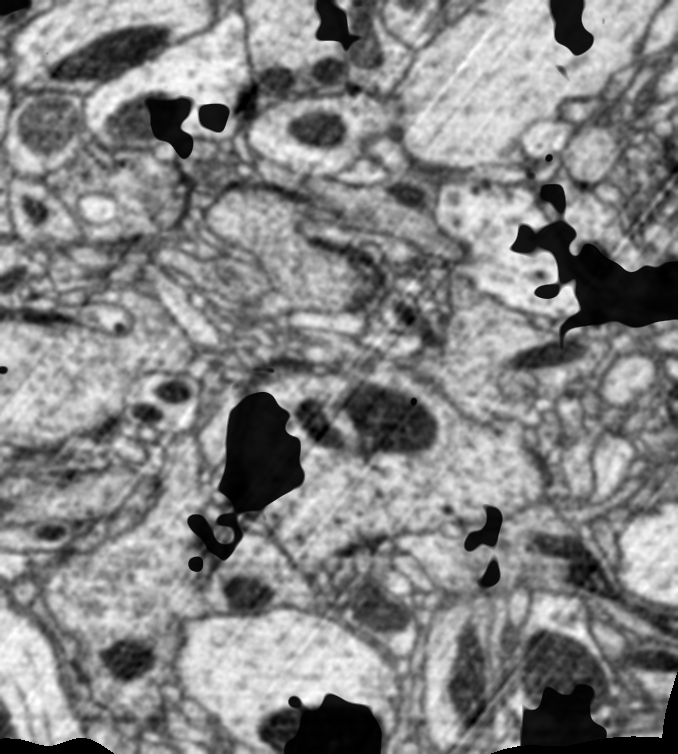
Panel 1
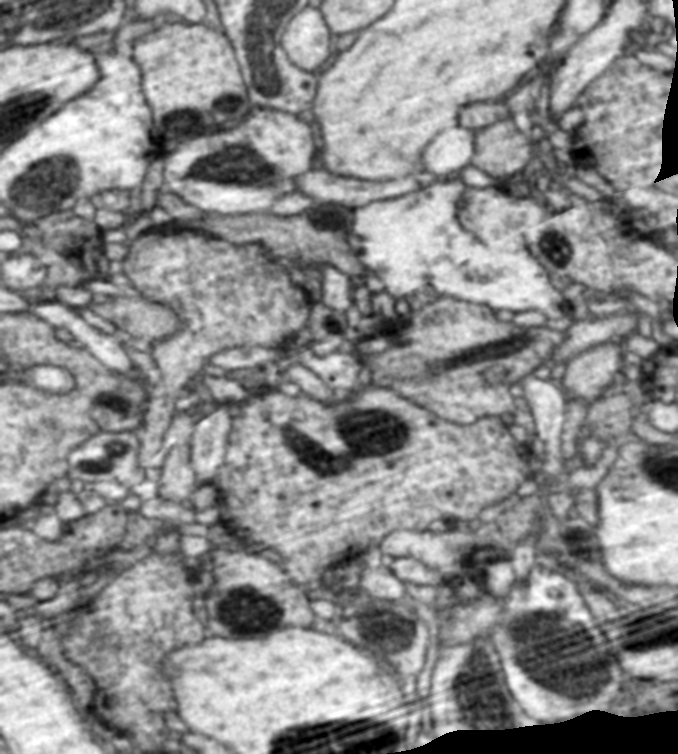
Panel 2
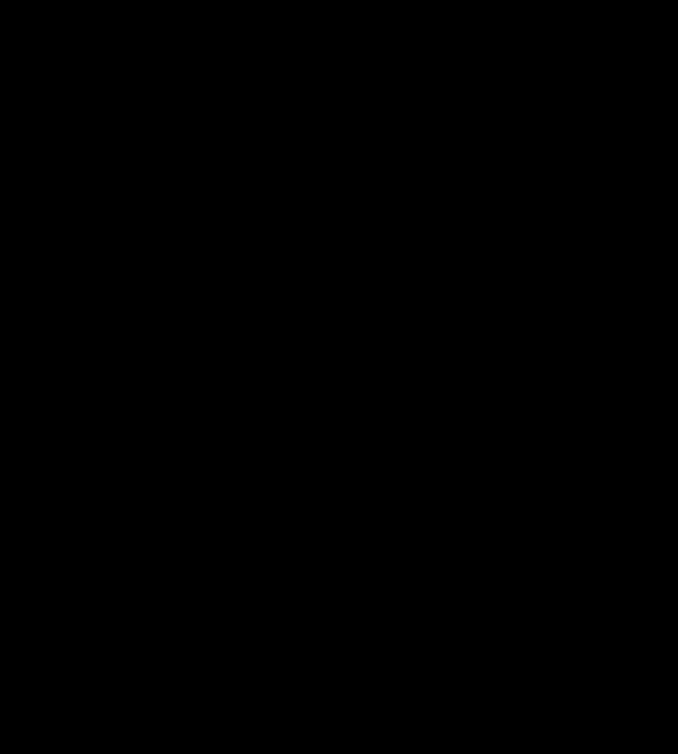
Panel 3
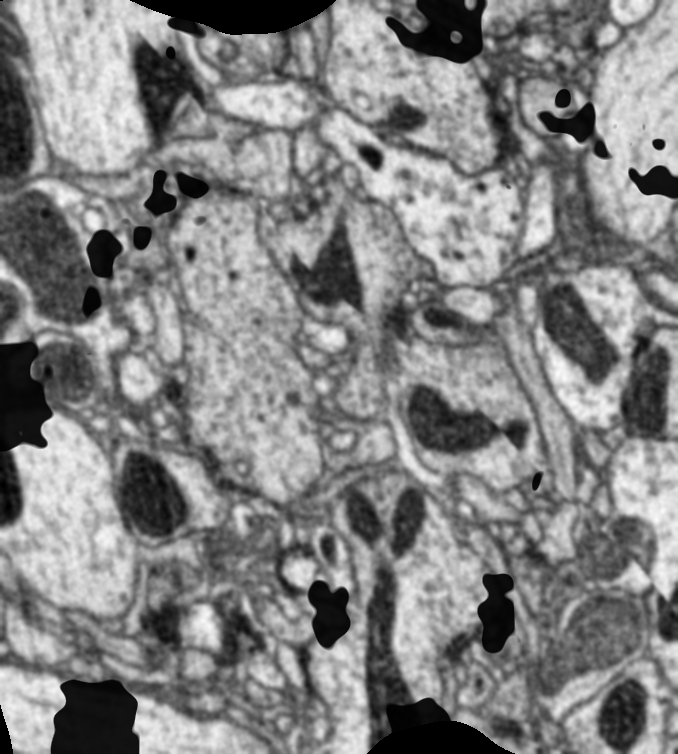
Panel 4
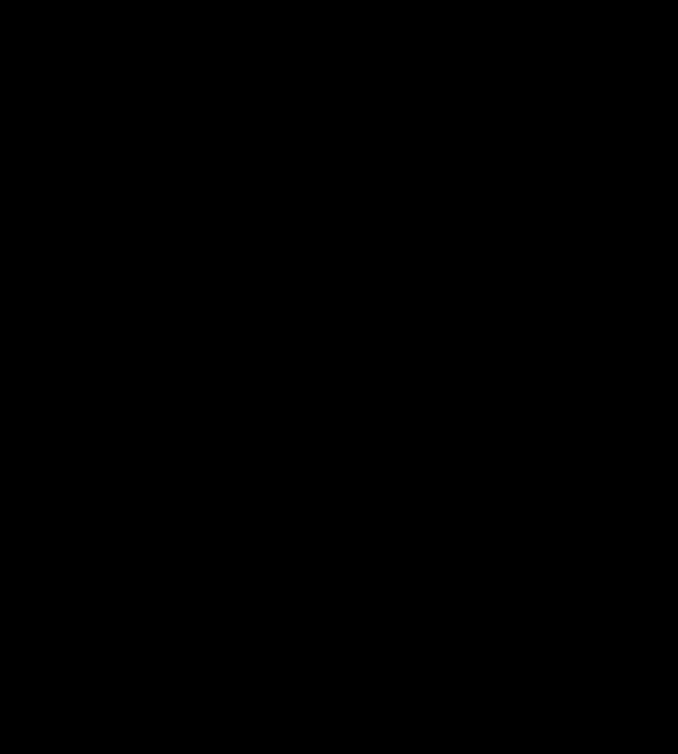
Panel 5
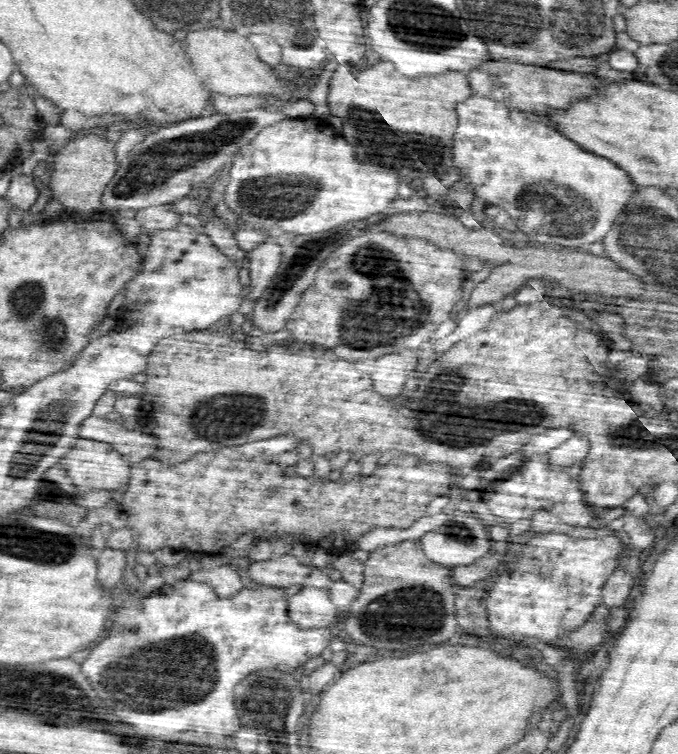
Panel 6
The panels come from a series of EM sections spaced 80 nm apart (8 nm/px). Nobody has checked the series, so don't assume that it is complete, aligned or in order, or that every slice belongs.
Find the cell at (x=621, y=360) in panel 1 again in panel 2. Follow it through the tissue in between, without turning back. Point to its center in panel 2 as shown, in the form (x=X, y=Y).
(x=589, y=374)

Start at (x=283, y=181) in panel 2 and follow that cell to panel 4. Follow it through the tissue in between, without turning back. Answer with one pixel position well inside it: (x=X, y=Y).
(x=590, y=322)

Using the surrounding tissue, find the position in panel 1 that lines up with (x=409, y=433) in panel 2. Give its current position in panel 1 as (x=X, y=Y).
(x=429, y=432)

